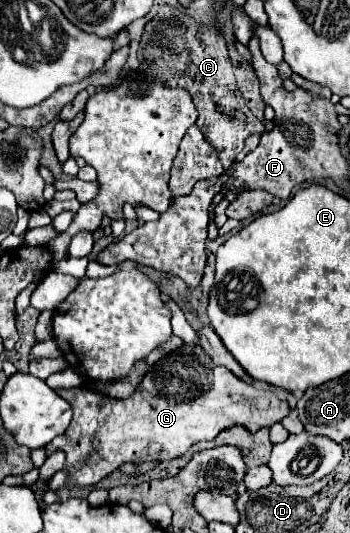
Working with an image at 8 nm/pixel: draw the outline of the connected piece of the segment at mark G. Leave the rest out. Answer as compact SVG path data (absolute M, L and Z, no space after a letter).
M182 345L176 351L168 353L164 359L156 361L140 381L136 391L132 393L132 397L124 397L124 399L102 397L98 403L98 393L86 387L56 389L56 393L72 405L74 417L68 429L60 437L54 437L54 441L50 441L44 449L46 449L46 457L56 451L66 453L66 463L64 463L64 471L68 471L66 487L96 485L100 479L108 477L124 463L140 465L150 461L168 461L174 457L182 457L194 443L212 441L220 431L230 429L232 425L244 425L250 433L256 433L262 427L270 427L282 421L290 413L286 399L280 399L270 389L256 387L252 383L238 379L226 367L214 365L200 345Z

